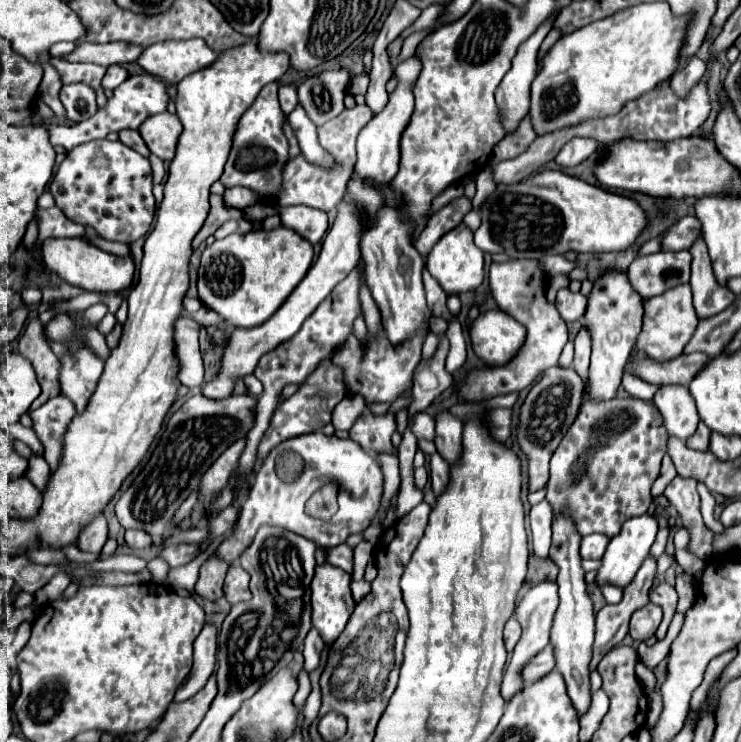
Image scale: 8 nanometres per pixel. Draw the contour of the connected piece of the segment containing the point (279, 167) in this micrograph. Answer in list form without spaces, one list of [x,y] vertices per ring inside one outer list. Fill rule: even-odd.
[[[277,82],[263,86],[253,106],[241,116],[239,128],[235,132],[233,150],[225,164],[225,172],[221,176],[221,184],[225,188],[243,186],[257,192],[259,200],[273,202],[281,192],[281,178],[283,178],[283,164],[289,160],[289,142],[281,130],[285,114],[279,108],[277,100]]]

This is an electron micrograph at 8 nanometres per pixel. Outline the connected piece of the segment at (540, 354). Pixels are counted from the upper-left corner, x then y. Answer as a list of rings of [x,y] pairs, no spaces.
[[[507,260],[493,262],[489,268],[489,292],[501,310],[509,310],[509,316],[521,322],[527,330],[525,344],[519,352],[503,366],[473,368],[465,374],[457,394],[467,404],[479,404],[489,398],[523,390],[535,382],[539,374],[555,366],[563,346],[567,344],[567,324],[559,316],[555,304],[549,304],[545,298],[547,274],[541,268],[539,260]]]

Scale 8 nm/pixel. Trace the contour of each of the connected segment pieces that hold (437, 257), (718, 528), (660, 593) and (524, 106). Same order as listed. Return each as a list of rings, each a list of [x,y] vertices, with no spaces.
[[[459,224],[457,228],[449,230],[429,252],[427,256],[427,270],[429,274],[439,282],[441,288],[445,288],[447,294],[461,294],[475,290],[483,278],[483,252],[473,244],[471,230],[465,224]]]
[[[703,482],[697,484],[697,492],[701,496],[701,516],[703,516],[703,522],[707,528],[711,528],[713,532],[723,532],[723,526],[713,518],[713,508],[715,508],[715,500],[711,496],[711,492],[707,490],[706,485]]]
[[[661,582],[661,584],[657,584],[657,586],[651,590],[649,600],[651,600],[653,604],[657,604],[657,606],[663,608],[663,622],[661,622],[657,634],[655,634],[657,640],[663,640],[663,638],[665,638],[665,632],[667,632],[667,628],[669,628],[669,622],[671,622],[671,618],[673,618],[673,614],[675,614],[677,592],[675,592],[675,588],[673,588],[671,584]]]
[[[553,20],[549,24],[539,26],[539,30],[531,36],[531,40],[519,46],[511,70],[505,74],[503,82],[497,88],[497,100],[499,100],[497,104],[503,110],[501,118],[509,134],[517,130],[519,122],[529,112],[529,88],[537,70],[537,50],[551,28],[553,28]]]

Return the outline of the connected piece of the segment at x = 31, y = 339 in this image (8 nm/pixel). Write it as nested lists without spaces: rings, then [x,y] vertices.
[[[37,316],[29,320],[25,334],[19,338],[19,352],[33,364],[43,388],[35,404],[31,404],[31,410],[35,410],[59,394],[59,360],[43,340],[43,324]]]

